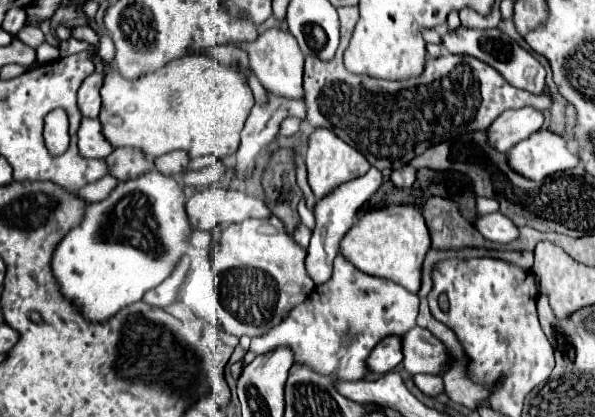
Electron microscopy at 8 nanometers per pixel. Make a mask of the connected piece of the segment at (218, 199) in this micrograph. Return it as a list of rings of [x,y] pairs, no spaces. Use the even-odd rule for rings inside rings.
[[[209,186],[187,200],[187,214],[193,228],[213,230],[217,224],[229,226],[245,218],[269,218],[273,212],[257,196]]]

